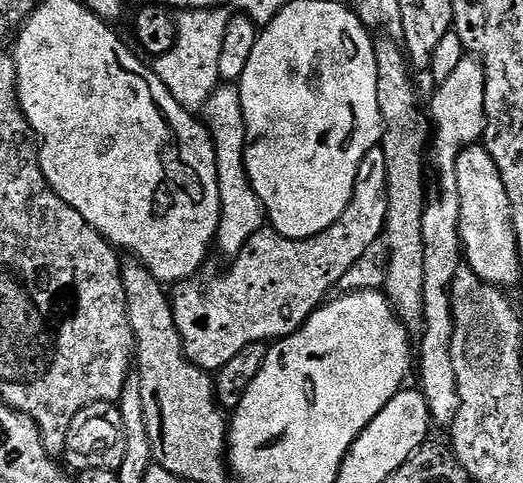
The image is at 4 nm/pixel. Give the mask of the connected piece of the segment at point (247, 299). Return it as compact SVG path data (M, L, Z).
M380 146L365 154L357 174L353 198L345 214L341 214L341 218L333 222L329 230L308 240L294 240L285 238L270 226L264 226L257 234L253 234L253 238L249 238L247 247L230 261L231 269L224 276L209 281L207 285L203 285L199 278L181 280L174 285L170 293L171 309L189 362L204 372L214 374L253 342L278 342L284 336L292 336L314 314L315 309L332 295L333 290L338 289L341 278L345 278L357 258L361 258L365 250L380 243L386 227L387 171L385 150Z

